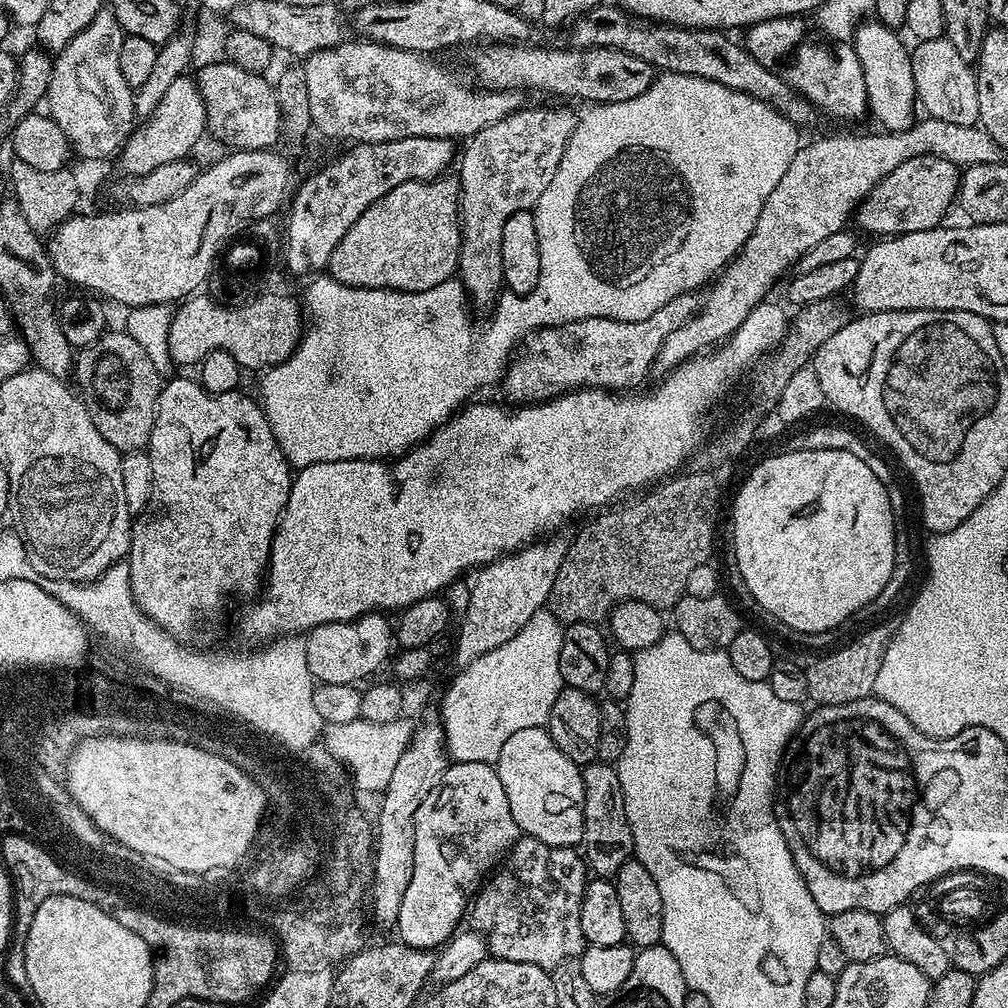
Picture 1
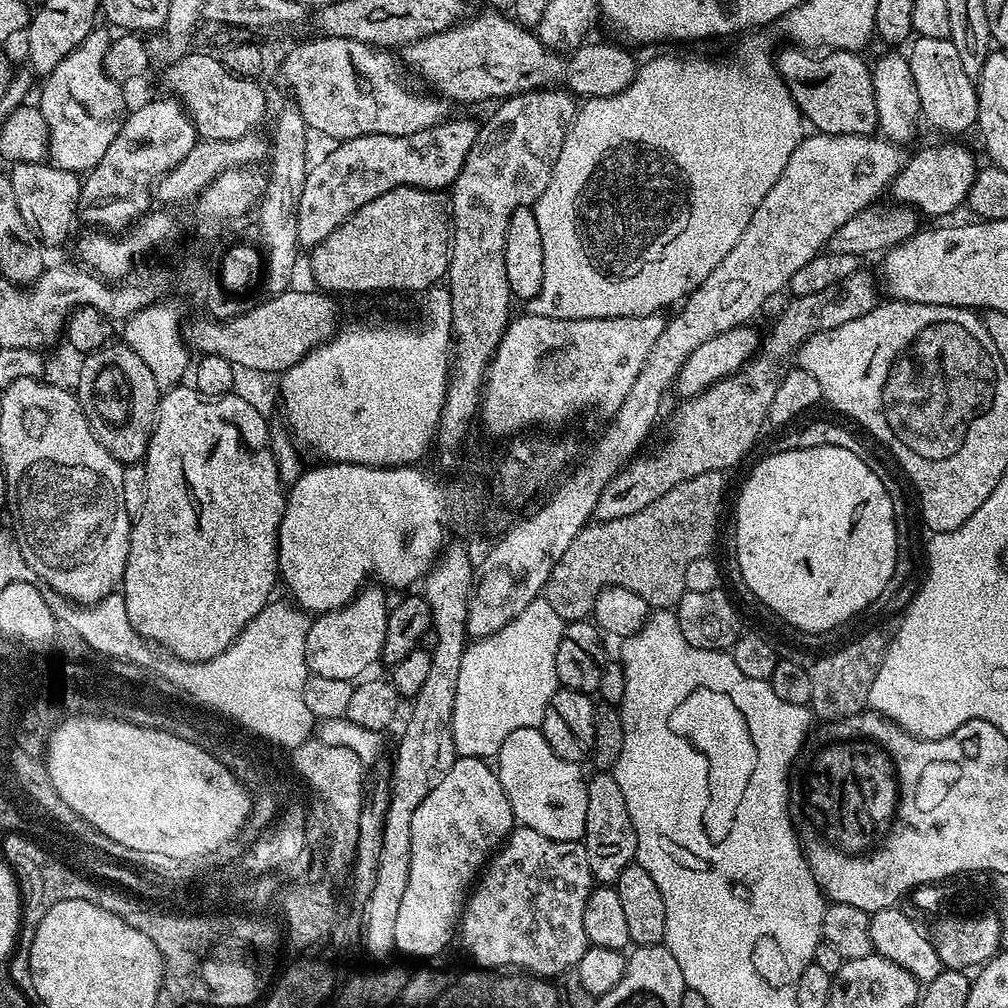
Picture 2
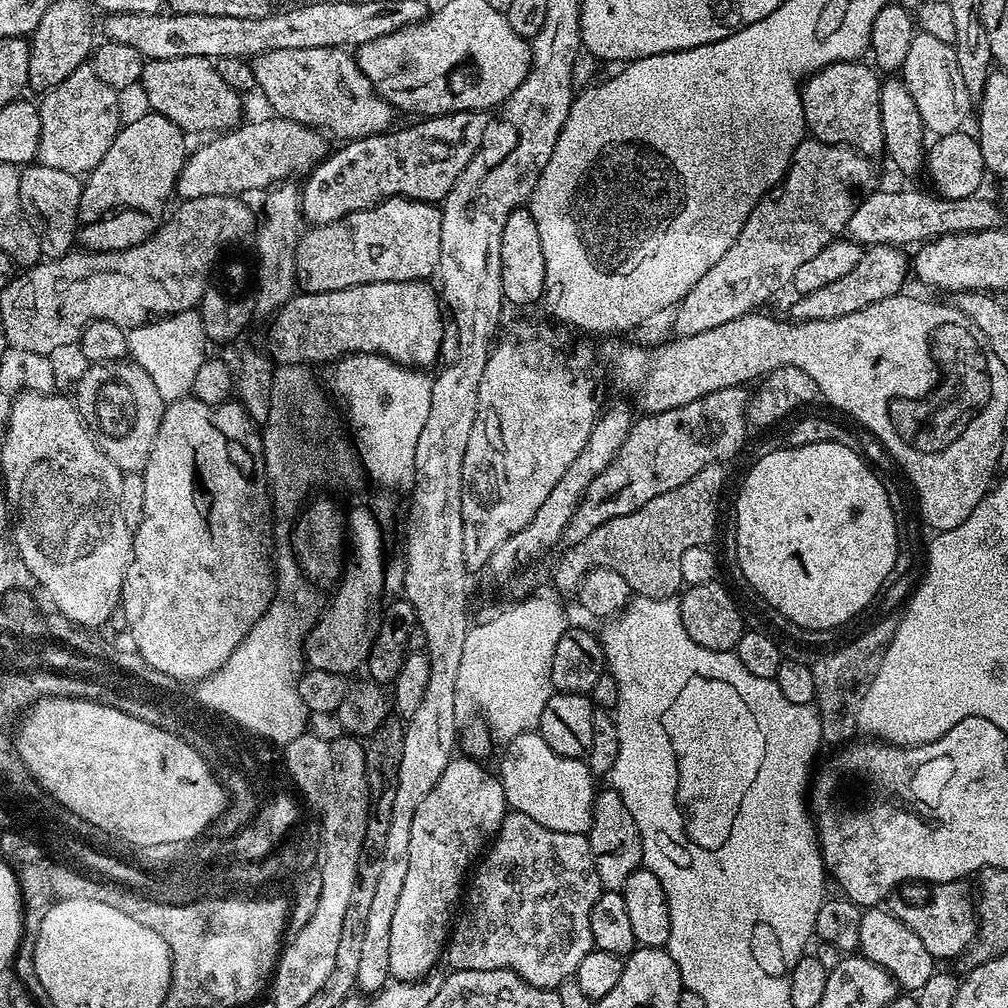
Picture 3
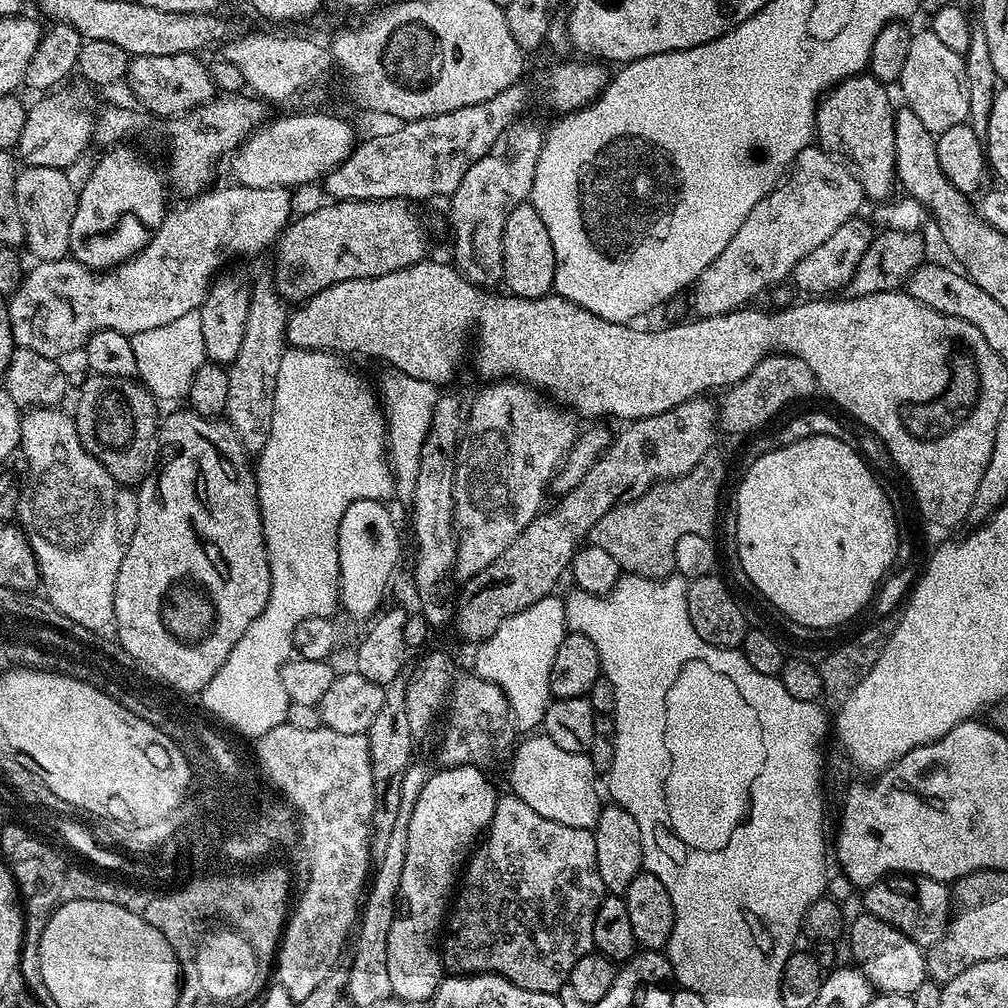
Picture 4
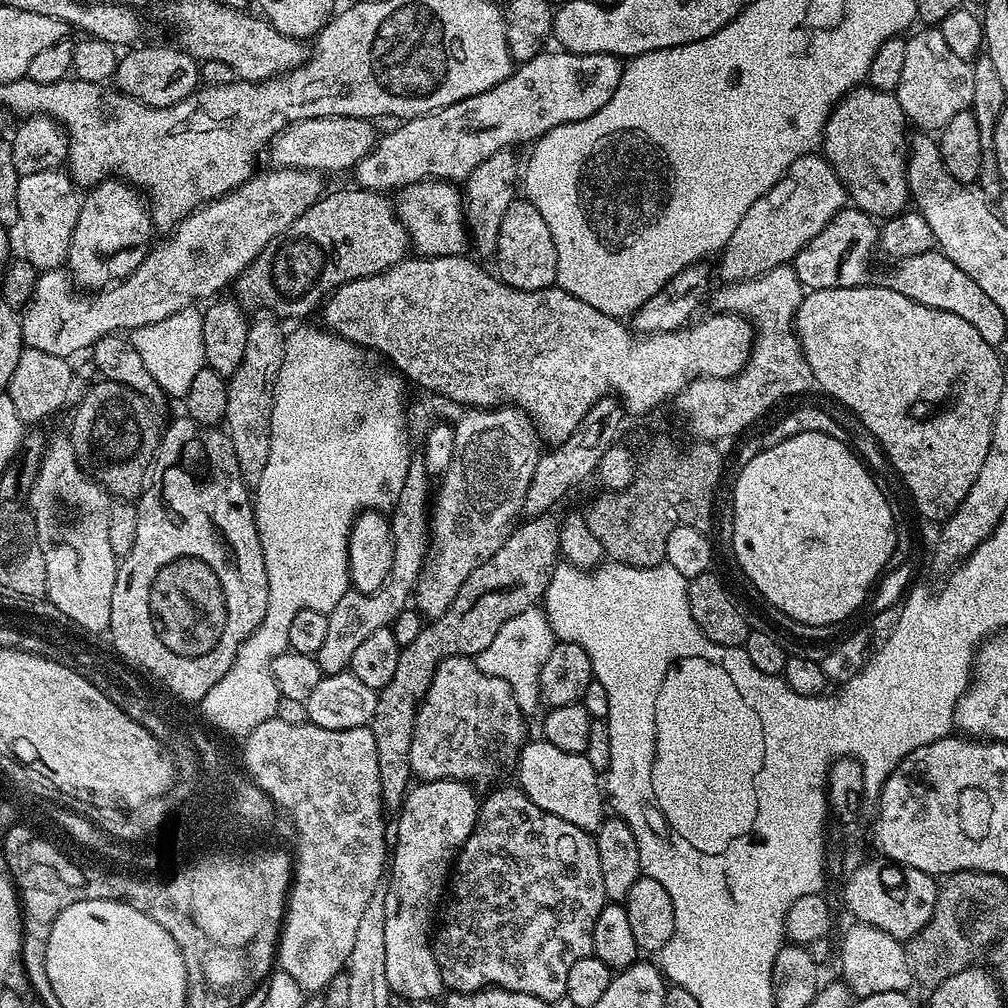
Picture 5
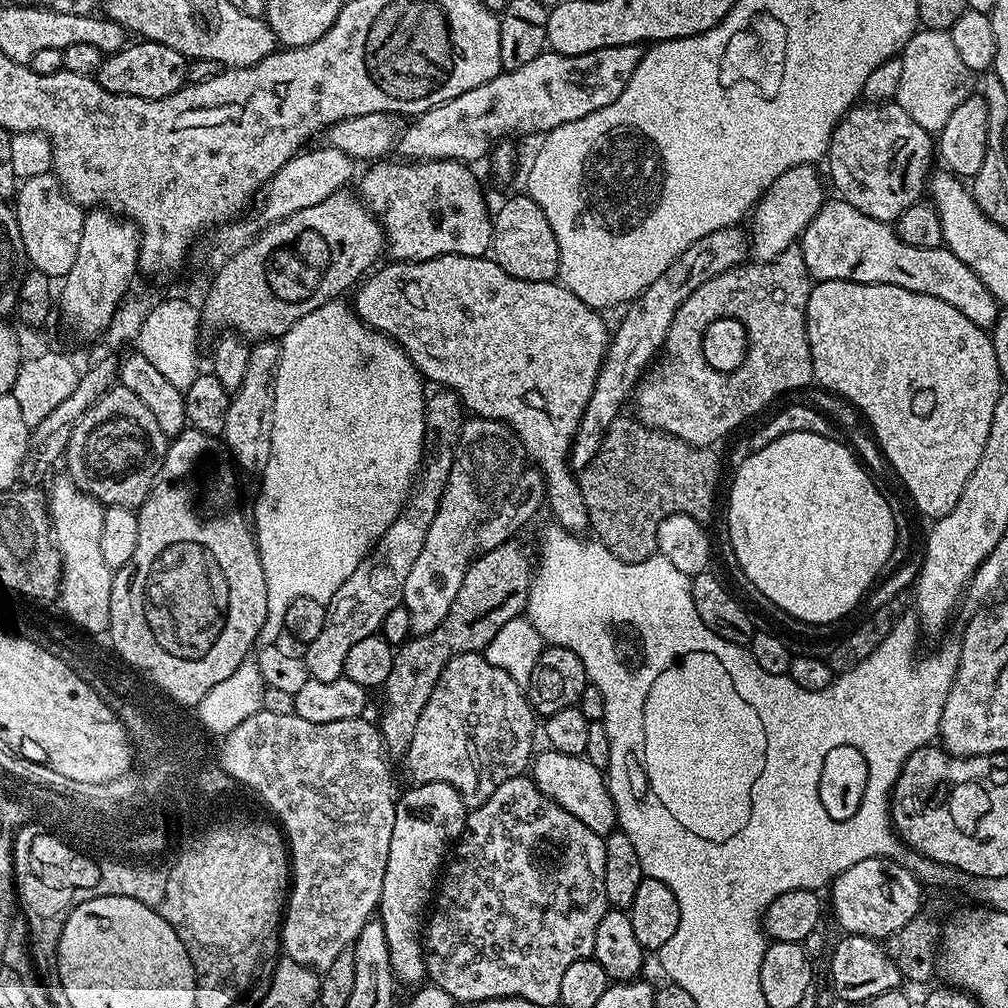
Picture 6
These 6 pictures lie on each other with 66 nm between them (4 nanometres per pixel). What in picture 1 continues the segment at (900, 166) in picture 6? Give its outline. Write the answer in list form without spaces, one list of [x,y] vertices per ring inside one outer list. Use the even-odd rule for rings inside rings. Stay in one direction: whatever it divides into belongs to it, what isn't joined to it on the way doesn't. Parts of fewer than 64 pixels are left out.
[[[767,20],[747,29],[742,43],[753,58],[762,62],[766,70],[777,72],[799,96],[805,96],[817,113],[825,112],[832,120],[860,120],[869,115],[866,77],[862,75],[862,62],[858,62],[855,47],[848,42],[800,44],[787,60],[788,52],[780,48],[779,20]]]

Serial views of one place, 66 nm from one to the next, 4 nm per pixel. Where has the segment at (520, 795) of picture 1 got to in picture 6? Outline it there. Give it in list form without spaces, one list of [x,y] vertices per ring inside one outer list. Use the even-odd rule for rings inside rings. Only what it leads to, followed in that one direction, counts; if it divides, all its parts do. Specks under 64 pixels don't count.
[[[551,750],[537,755],[530,765],[532,781],[562,810],[574,814],[582,826],[590,826],[594,834],[607,838],[611,832],[617,831],[616,807],[608,793],[608,781],[605,773],[595,768],[584,756],[571,756]]]

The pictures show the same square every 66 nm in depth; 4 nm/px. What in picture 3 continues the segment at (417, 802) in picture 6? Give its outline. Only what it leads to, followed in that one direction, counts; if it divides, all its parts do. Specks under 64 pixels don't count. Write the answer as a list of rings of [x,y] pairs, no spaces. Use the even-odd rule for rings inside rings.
[[[453,758],[451,762],[448,763],[446,770],[442,774],[442,778],[438,778],[434,790],[430,790],[430,794],[426,794],[426,799],[422,801],[422,806],[418,806],[418,811],[414,813],[414,822],[410,826],[410,867],[408,873],[406,873],[406,882],[402,885],[402,895],[398,897],[398,906],[394,910],[394,918],[390,925],[390,976],[392,980],[422,980],[435,969],[432,967],[434,967],[439,960],[441,963],[442,957],[446,952],[450,929],[454,923],[454,917],[457,915],[458,905],[462,900],[462,893],[466,888],[466,881],[470,876],[470,869],[477,863],[478,857],[485,851],[489,841],[495,837],[496,831],[502,826],[504,817],[507,816],[510,811],[506,798],[504,797],[504,791],[500,785],[499,775],[497,775],[495,771],[487,772],[487,770],[476,761],[479,759],[464,759],[468,760]]]

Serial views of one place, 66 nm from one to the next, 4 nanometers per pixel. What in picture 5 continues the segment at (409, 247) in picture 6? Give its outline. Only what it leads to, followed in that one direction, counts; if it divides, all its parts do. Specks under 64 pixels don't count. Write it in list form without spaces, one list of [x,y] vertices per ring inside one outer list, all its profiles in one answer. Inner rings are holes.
[[[423,180],[407,184],[394,196],[396,217],[408,232],[408,239],[413,249],[417,248],[420,256],[462,256],[469,251],[470,233],[464,210],[464,197],[461,189],[450,180]]]

